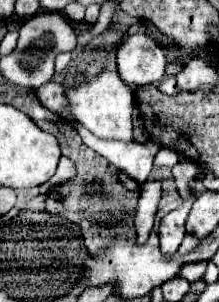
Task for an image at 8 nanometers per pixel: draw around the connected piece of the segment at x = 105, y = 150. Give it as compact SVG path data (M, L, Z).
M73 123L75 131L81 135L83 143L89 145L93 151L103 155L113 167L127 173L135 181L143 183L149 179L149 173L153 169L153 157L159 151L159 143L151 143L147 139L145 143L123 143L123 141L103 141L95 135L91 135L83 125Z

